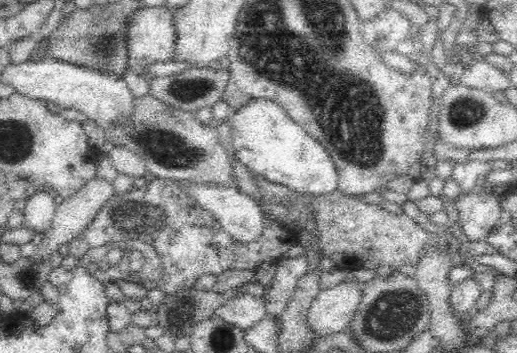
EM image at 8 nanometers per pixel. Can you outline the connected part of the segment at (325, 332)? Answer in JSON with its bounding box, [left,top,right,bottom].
[306,279,360,337]

